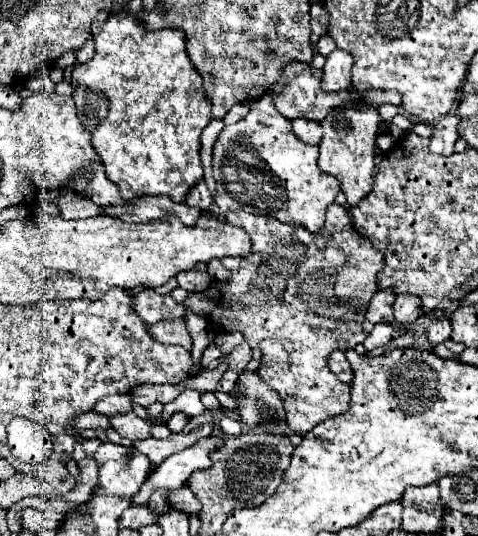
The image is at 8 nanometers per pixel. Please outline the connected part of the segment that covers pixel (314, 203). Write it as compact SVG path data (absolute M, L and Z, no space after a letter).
M262 95L262 99L254 101L250 107L250 113L238 121L236 125L224 127L224 131L218 135L218 141L214 145L214 159L212 159L212 169L214 169L214 179L216 179L216 203L220 207L220 215L224 211L246 211L254 215L266 215L274 217L282 223L290 225L300 225L312 235L318 235L324 227L324 213L330 203L334 203L336 195L340 193L340 183L320 171L316 165L318 159L318 147L316 145L306 145L296 135L292 133L290 121L278 113L278 109L272 103L270 95Z

